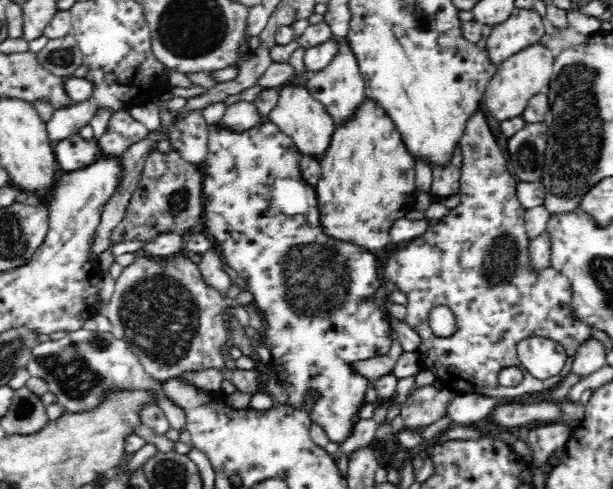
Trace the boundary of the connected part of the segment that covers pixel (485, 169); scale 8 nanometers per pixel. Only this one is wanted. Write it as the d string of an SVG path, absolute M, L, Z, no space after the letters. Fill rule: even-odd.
M484 105L478 108L477 112L472 116L465 126L465 132L460 138L460 152L462 154L462 169L461 169L461 203L450 210L448 216L442 220L436 222L436 226L433 224L426 229L424 234L418 236L414 240L410 241L410 244L404 248L404 250L398 250L396 254L392 254L388 258L388 263L385 268L385 276L388 280L392 280L399 287L399 290L404 292L407 296L407 320L406 324L420 337L421 343L417 348L417 355L419 360L419 370L430 370L436 378L436 383L440 388L455 392L457 395L466 394L477 394L478 396L494 396L496 398L516 398L516 396L524 396L524 394L532 394L533 392L540 392L540 390L546 390L556 386L561 380L564 380L565 376L571 372L572 364L574 364L574 356L578 352L578 348L582 344L586 344L588 340L594 338L594 332L591 326L586 326L582 322L578 321L573 316L572 309L572 296L570 296L570 285L569 279L566 276L562 276L557 269L550 266L544 267L543 269L532 269L529 260L529 242L530 240L526 237L526 226L524 224L524 214L526 214L527 208L522 206L520 199L516 196L518 192L517 187L519 182L517 179L508 171L507 168L507 155L502 151L502 148L496 143L496 137L492 134L492 128L488 123L486 110ZM436 306L446 306L454 313L454 319L456 319L455 331L449 336L436 336L429 325L430 313ZM534 336L541 336L542 338L549 338L550 340L558 341L564 349L566 349L566 364L560 374L554 378L548 378L548 380L538 380L534 378L530 373L527 372L525 366L520 362L517 346L524 340L524 338L532 338ZM508 366L517 366L523 372L522 382L513 387L503 387L498 384L498 372L502 368L508 368Z

